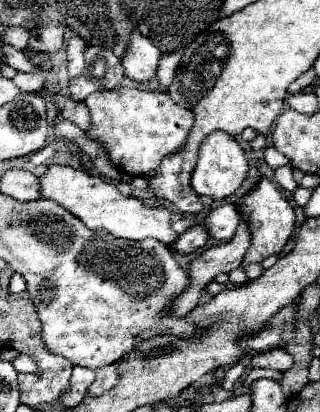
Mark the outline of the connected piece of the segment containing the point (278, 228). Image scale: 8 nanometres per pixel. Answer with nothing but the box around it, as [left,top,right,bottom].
[239,176,295,268]

